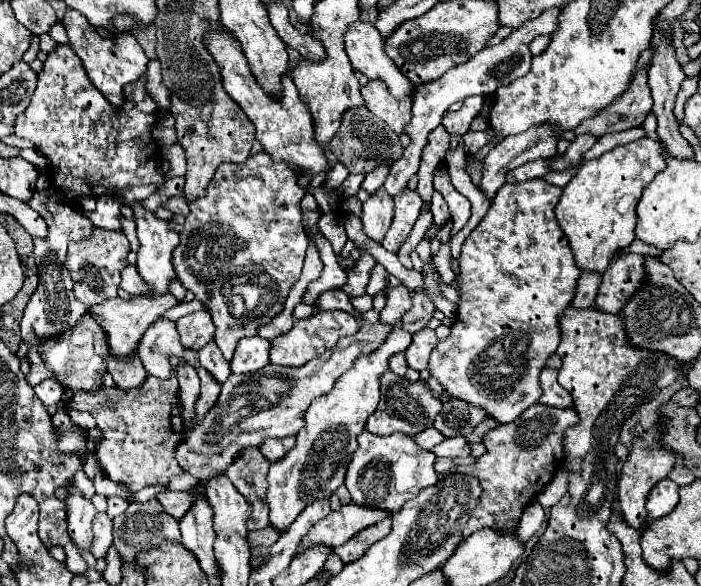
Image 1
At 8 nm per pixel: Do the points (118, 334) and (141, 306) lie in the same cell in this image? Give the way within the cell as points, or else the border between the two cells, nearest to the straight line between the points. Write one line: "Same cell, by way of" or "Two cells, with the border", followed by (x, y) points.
Same cell, by way of (131, 321)

